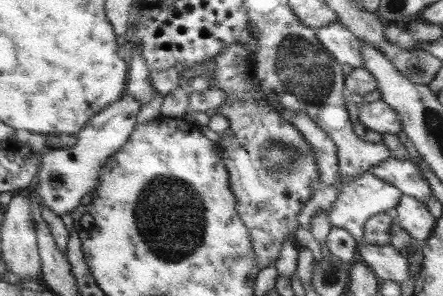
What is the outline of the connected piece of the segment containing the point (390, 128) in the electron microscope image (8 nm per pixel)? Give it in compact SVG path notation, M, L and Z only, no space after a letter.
M383 99L373 102L362 102L359 105L358 119L370 131L398 135L403 131L403 122L398 112Z

